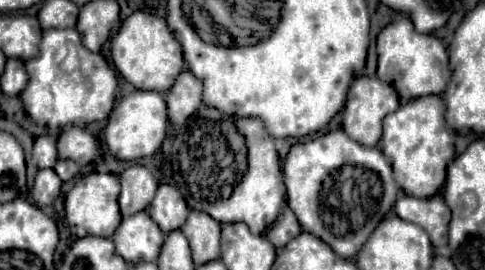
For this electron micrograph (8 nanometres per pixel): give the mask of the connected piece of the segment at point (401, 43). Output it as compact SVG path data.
M408 17L396 19L380 31L376 39L376 53L378 53L378 79L394 85L394 89L400 95L400 101L432 93L440 95L446 89L451 76L446 47L434 35L416 33Z

